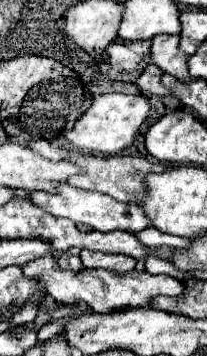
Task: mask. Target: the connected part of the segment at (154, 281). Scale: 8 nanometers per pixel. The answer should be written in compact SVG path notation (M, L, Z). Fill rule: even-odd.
M45 255L41 259L35 259L23 267L23 273L29 279L41 279L47 287L47 293L57 299L61 305L75 307L79 303L85 303L89 311L97 313L109 313L109 311L121 311L131 307L151 307L153 297L167 295L167 297L179 297L185 293L185 285L169 275L149 275L149 273L127 273L127 275L115 275L105 269L85 269L81 273L73 271L61 271L57 267L57 261L53 255Z

